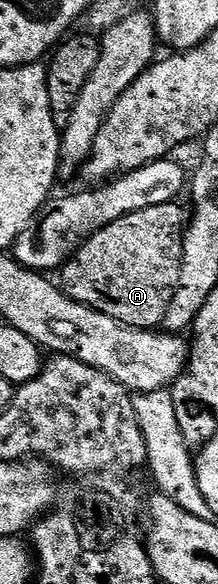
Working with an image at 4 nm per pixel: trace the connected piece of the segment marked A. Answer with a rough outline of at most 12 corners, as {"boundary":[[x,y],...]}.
{"boundary":[[146,206],[59,269],[78,303],[159,329],[178,286],[186,212]]}

